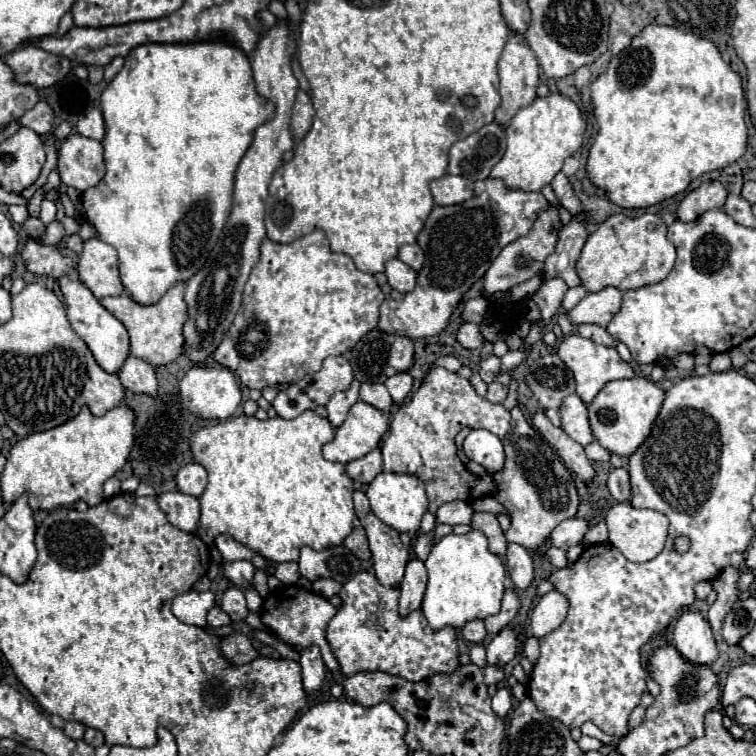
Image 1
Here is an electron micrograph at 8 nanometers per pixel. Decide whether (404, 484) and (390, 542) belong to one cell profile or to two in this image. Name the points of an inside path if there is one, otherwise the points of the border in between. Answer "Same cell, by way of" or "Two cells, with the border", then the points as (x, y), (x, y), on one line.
Two cells, with the border (365, 493), (368, 496), (374, 515), (382, 523), (395, 529), (399, 534)

